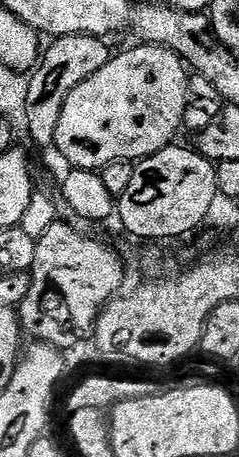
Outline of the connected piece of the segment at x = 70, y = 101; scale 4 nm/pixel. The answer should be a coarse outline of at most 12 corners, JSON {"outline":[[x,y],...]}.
{"outline":[[140,43],[83,79],[53,145],[74,169],[174,144],[190,70]]}

